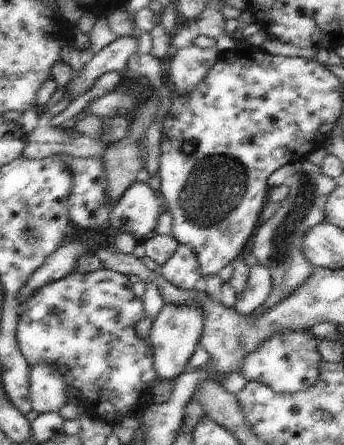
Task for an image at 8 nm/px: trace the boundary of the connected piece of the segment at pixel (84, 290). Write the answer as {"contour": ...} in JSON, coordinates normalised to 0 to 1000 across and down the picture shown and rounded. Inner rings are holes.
{"contour":[[[282,604],[270,613],[218,613],[206,609],[172,631],[125,640],[102,654],[61,690],[49,721],[49,771],[55,789],[96,816],[154,816],[195,852],[201,870],[230,874],[247,888],[247,901],[276,910],[276,933],[299,937],[311,951],[340,955],[358,946],[363,924],[410,910],[410,892],[433,888],[433,879],[456,865],[456,847],[445,834],[445,784],[433,766],[404,762],[392,753],[392,726],[422,717],[416,676],[381,658],[381,640],[369,618],[352,618],[328,604]]]}

